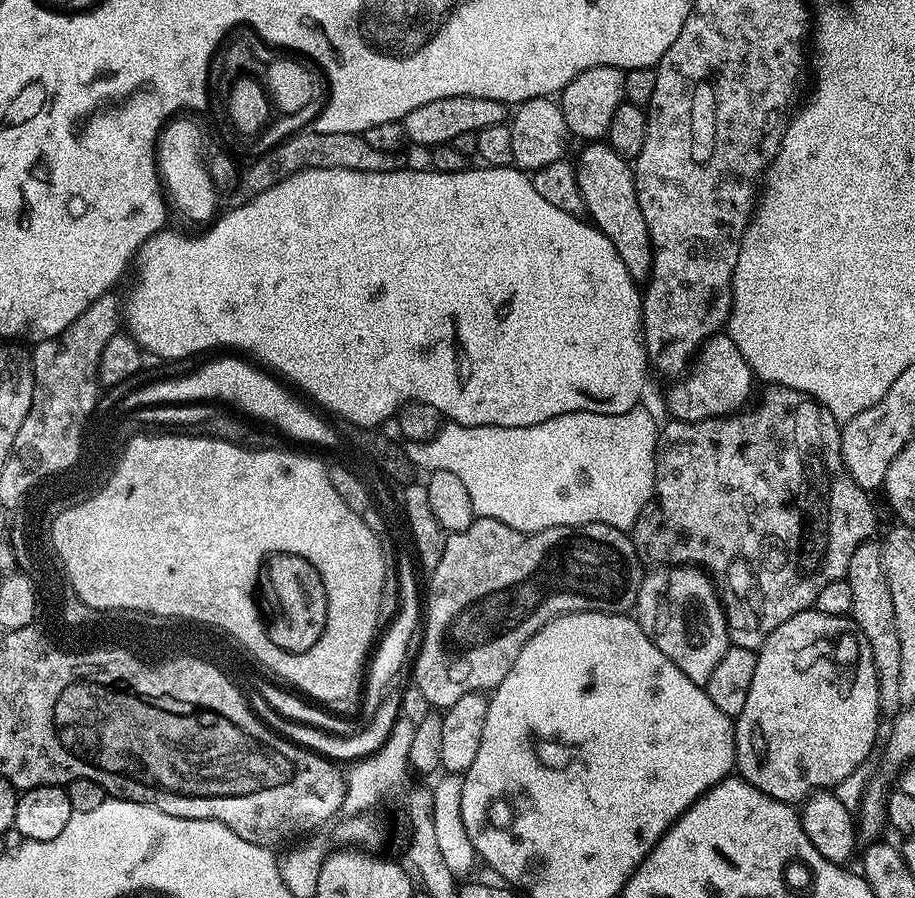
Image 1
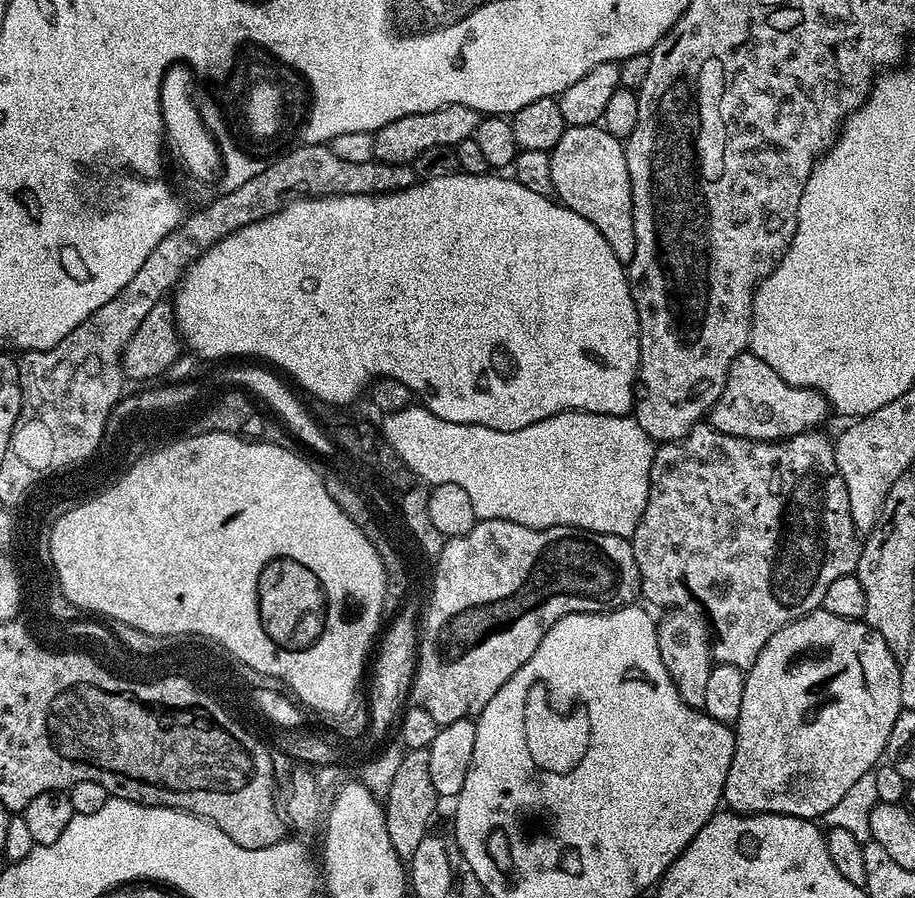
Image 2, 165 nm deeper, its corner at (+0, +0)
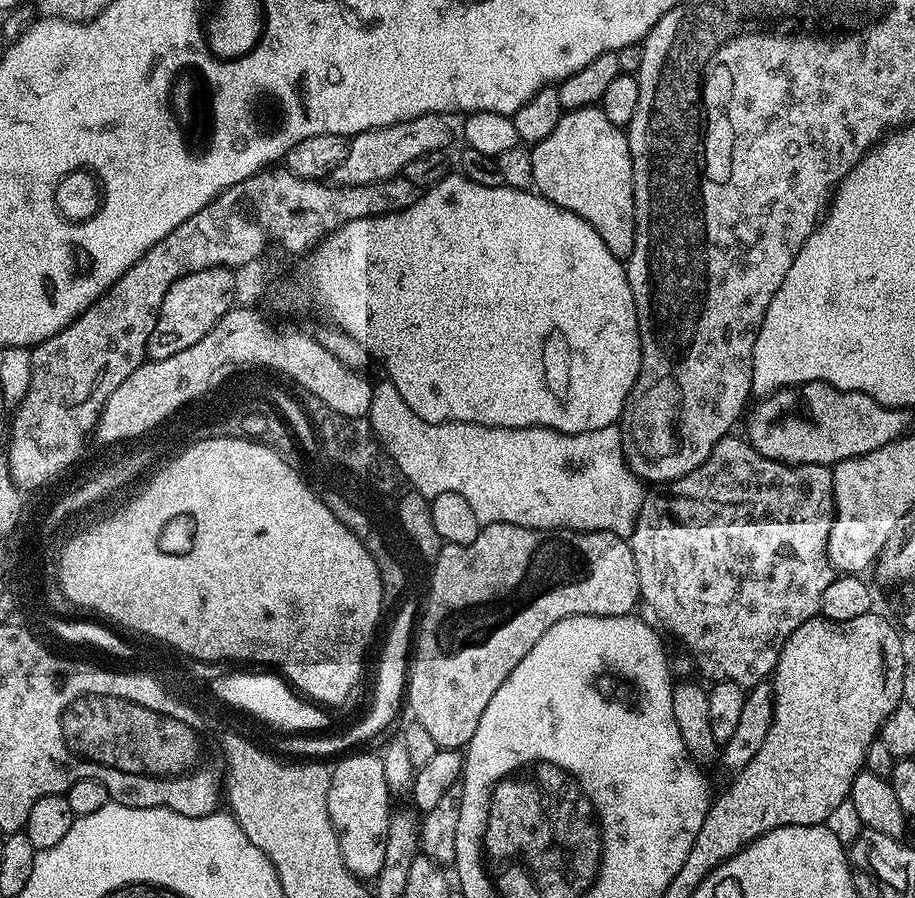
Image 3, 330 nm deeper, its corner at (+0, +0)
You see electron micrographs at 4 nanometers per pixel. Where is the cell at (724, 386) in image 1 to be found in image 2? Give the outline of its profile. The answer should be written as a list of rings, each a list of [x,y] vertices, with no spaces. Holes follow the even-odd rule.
[[[745,350],[741,356],[734,358],[734,362],[730,362],[726,386],[706,420],[722,434],[747,440],[780,440],[819,429],[828,412],[829,402],[821,392],[814,388],[793,388],[778,378],[778,374],[774,374],[762,358],[755,356],[751,350]]]

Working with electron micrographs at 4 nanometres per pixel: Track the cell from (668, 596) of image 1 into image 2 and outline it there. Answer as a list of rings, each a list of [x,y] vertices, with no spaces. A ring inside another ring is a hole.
[[[673,607],[665,611],[668,613],[664,617],[659,617],[656,626],[658,654],[662,654],[662,666],[666,666],[666,674],[670,674],[682,702],[686,702],[688,708],[700,710],[704,706],[706,682],[710,679],[714,663],[710,628],[699,611],[691,612],[688,608],[680,607]]]

